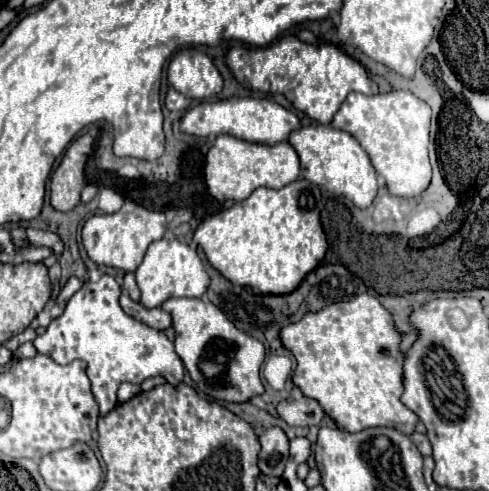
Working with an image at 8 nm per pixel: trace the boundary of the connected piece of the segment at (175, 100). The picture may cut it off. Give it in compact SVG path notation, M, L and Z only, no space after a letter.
M174 88L168 90L168 96L166 96L166 108L170 112L182 112L190 106L190 100L186 96L182 96L180 92L176 92Z

